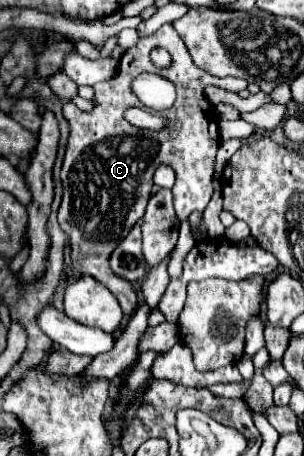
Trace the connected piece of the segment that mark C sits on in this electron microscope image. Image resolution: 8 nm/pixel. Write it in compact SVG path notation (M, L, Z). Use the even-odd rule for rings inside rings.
M163 24L155 34L141 38L137 46L121 56L115 78L93 88L93 112L81 112L73 102L63 104L63 116L69 122L69 140L61 168L63 200L57 220L69 238L73 268L81 274L91 274L105 284L115 294L125 314L135 310L137 294L127 280L113 274L109 268L109 254L143 216L153 186L153 170L163 162L175 168L177 182L173 186L173 200L179 222L187 220L191 212L203 212L213 196L213 160L221 138L217 132L215 108L203 98L203 88L209 84L235 94L247 88L247 80L217 78L201 72L201 68L193 64L193 58L177 30L171 24ZM153 48L165 48L171 54L173 64L169 68L157 68L149 56ZM141 72L165 74L169 80L179 80L175 104L161 112L171 124L161 132L139 130L123 118L127 106L141 106L131 90L131 82Z

